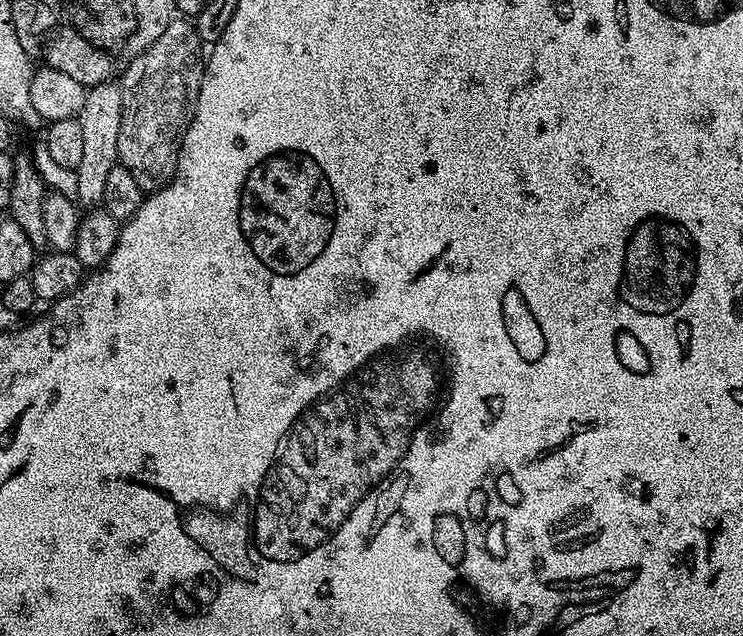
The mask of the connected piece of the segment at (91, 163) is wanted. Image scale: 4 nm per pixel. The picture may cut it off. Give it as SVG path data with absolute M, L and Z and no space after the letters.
M119 83L93 84L79 114L82 126L82 162L76 167L78 190L75 199L84 206L100 206L106 194L106 178L118 166L118 130L122 130L122 90Z

